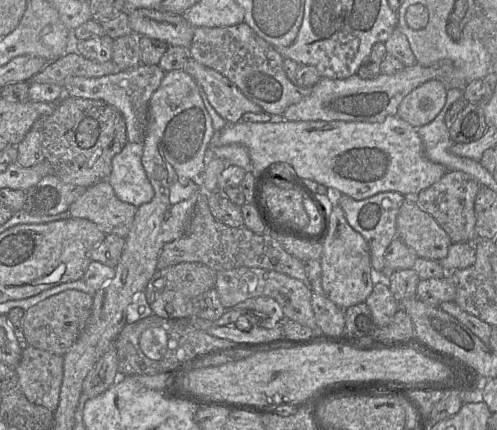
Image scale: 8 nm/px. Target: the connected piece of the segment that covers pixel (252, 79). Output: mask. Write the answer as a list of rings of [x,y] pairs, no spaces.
[[[244,22],[233,26],[197,27],[187,50],[193,60],[228,78],[247,99],[273,118],[281,117],[289,106],[312,92],[312,87],[297,86],[287,77],[284,58]]]

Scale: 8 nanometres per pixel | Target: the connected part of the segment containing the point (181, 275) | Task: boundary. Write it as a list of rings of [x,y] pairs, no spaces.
[[[182,262],[158,269],[144,292],[153,314],[165,319],[194,316],[194,301],[204,292],[214,288],[216,271],[197,262]]]

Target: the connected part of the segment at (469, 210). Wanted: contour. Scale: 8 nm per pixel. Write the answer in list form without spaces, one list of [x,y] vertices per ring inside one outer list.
[[[447,171],[436,183],[417,194],[419,207],[432,216],[447,233],[452,243],[472,242],[477,239],[475,231],[474,202],[481,184],[469,174],[461,171]]]

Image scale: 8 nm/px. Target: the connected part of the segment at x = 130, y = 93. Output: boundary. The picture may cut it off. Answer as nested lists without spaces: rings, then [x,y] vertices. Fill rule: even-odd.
[[[140,64],[102,77],[71,77],[65,80],[62,88],[64,96],[102,100],[115,107],[125,118],[128,143],[143,143],[149,126],[149,102],[164,75],[165,71],[158,65]]]

